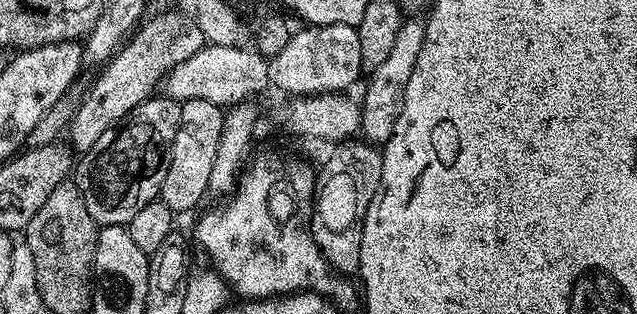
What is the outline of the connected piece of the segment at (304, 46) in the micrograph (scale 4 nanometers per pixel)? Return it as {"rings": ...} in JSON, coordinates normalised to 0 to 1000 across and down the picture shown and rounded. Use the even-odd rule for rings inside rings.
{"rings":[[[487,76],[485,92],[473,92],[455,115],[451,150],[435,182],[421,197],[422,258],[436,271],[447,303],[499,303],[532,296],[546,287],[546,271],[554,271],[570,245],[567,213],[567,166],[564,162],[564,111],[553,80],[495,80]]]}

